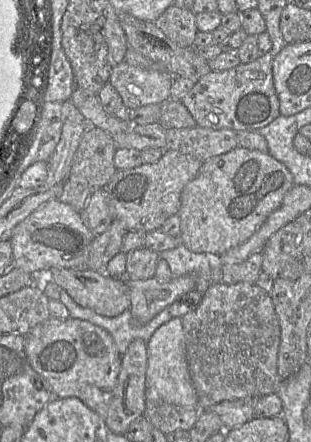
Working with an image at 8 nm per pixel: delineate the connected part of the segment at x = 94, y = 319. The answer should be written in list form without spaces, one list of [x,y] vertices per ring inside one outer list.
[[[61,288],[60,301],[67,307],[70,317],[86,320],[108,331],[116,345],[117,351],[123,356],[129,344],[135,339],[148,342],[153,333],[173,317],[167,308],[159,312],[149,323],[139,325],[132,316],[130,309],[115,317],[106,317],[78,305],[71,296]]]

